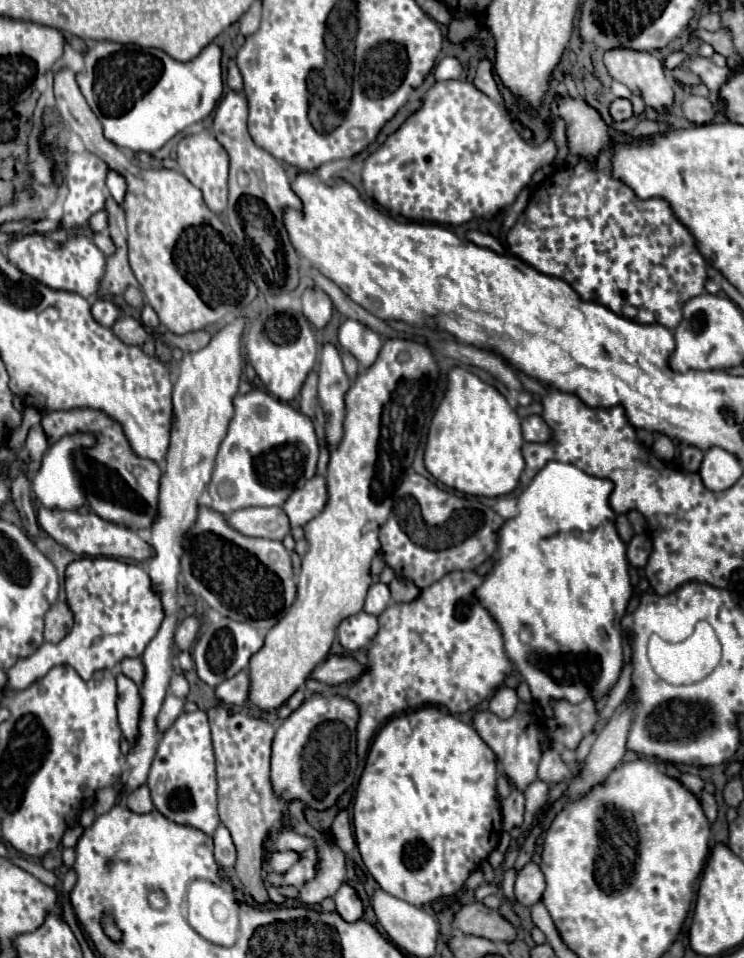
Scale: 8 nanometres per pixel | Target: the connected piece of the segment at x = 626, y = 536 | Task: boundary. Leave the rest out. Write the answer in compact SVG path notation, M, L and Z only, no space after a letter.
M618 515L618 519L616 519L616 529L618 529L618 533L620 533L620 537L622 537L624 543L628 543L628 541L632 539L632 535L634 535L632 525L630 525L630 521L628 521L626 515Z

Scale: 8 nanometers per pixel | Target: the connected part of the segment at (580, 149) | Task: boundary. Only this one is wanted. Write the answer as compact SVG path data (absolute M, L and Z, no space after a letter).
M560 99L552 105L554 117L564 117L566 135L570 153L580 155L582 159L594 159L602 147L610 143L608 125L600 119L600 115L578 99Z

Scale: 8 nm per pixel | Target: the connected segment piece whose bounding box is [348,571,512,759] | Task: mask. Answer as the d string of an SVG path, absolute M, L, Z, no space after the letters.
M452 571L438 583L430 585L410 603L394 603L380 617L380 631L368 649L368 671L354 683L348 693L360 709L358 723L358 757L364 759L374 731L392 715L422 705L444 705L450 713L466 713L488 699L512 673L512 663L504 651L504 639L498 623L482 607L476 589L482 575L476 571Z

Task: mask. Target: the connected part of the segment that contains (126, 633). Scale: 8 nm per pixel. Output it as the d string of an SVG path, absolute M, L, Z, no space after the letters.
M86 557L66 569L66 599L74 613L74 627L60 643L44 643L30 659L20 659L8 671L10 689L26 689L50 667L66 663L88 681L98 669L112 669L124 657L140 657L162 623L162 605L150 591L150 579L142 565L108 557Z

